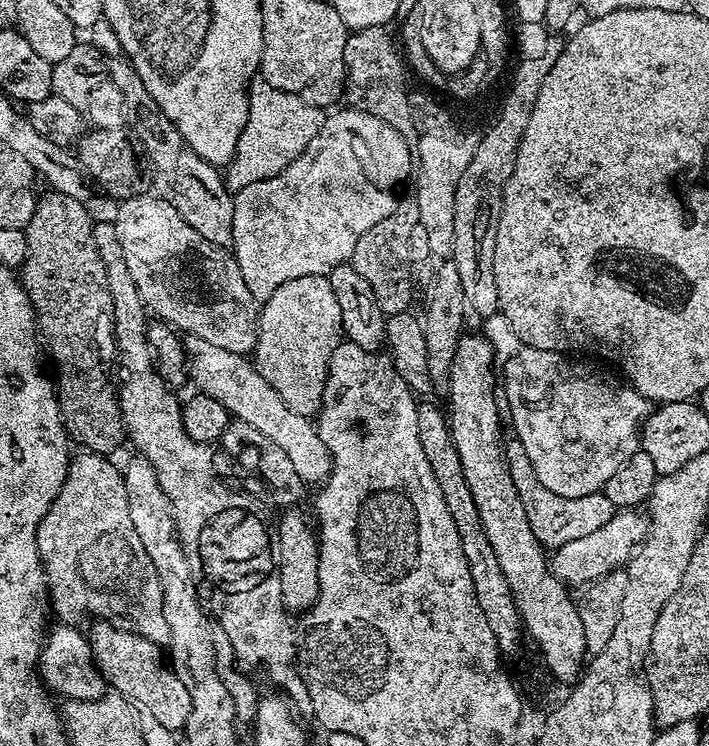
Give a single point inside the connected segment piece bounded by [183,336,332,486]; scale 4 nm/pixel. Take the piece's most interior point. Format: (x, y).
(229, 376)

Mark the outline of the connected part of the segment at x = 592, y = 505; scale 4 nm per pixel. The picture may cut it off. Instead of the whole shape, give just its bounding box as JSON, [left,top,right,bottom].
[504,438,614,550]

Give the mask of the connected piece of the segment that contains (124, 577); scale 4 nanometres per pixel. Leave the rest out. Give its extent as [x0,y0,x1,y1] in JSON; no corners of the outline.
[36,450,168,646]

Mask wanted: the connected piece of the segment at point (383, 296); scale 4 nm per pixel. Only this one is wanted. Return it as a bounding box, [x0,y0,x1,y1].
[351,202,420,317]

